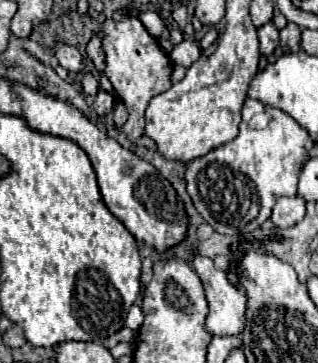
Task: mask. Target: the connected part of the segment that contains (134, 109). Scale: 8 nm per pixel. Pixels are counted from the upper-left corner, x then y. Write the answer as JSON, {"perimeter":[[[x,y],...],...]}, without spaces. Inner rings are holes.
{"perimeter":[[[126,17],[118,23],[114,19],[106,19],[102,23],[102,31],[106,33],[106,37],[102,39],[102,45],[106,51],[104,75],[112,81],[116,95],[124,101],[124,105],[128,109],[128,121],[118,131],[124,133],[136,145],[142,145],[142,147],[154,151],[156,143],[144,133],[144,111],[148,107],[148,101],[154,95],[166,91],[172,85],[172,67],[174,65],[172,65],[168,53],[160,47],[158,39],[154,39],[146,31],[146,27],[142,25],[142,21],[138,17]]]}

